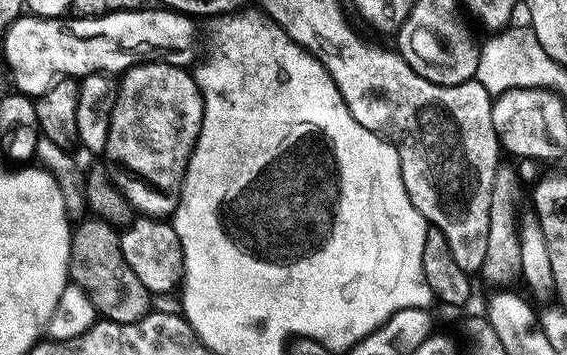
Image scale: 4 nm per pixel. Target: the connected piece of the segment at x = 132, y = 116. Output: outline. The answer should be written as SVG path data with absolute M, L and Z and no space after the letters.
M145 61L142 65L134 65L122 74L121 80L123 90L122 87L118 90L116 105L111 113L105 157L108 157L108 162L116 161L123 168L124 177L120 176L117 184L129 199L132 210L163 219L174 214L179 202L187 164L201 131L203 96L194 76L184 66L167 65L164 61Z

